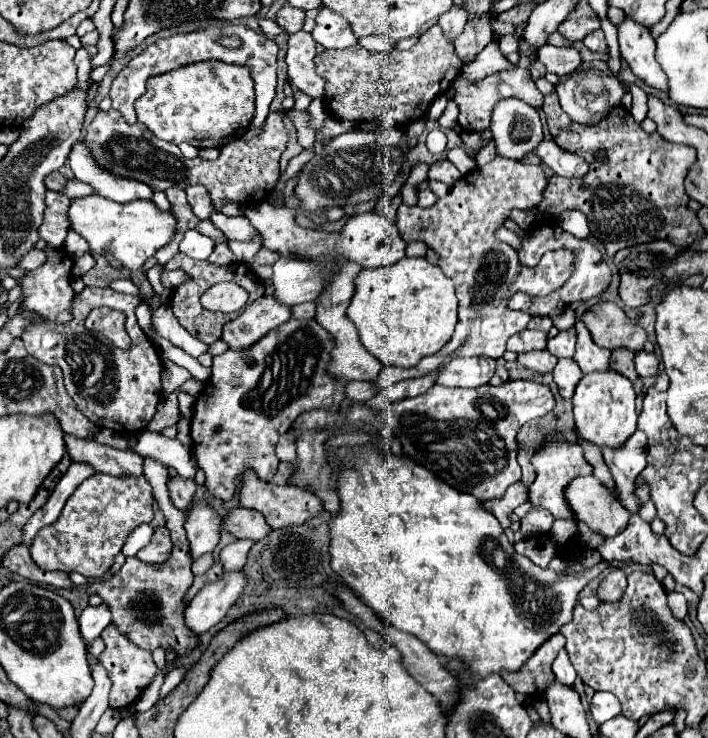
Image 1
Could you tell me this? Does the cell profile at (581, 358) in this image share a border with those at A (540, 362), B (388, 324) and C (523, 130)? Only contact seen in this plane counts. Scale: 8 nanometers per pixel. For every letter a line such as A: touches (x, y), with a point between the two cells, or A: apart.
A: apart
B: apart
C: apart

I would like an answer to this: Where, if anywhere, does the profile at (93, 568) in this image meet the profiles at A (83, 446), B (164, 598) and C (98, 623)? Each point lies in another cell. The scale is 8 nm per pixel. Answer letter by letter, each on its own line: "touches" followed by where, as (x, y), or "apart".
A: touches (118, 475)
B: touches (150, 485)
C: apart

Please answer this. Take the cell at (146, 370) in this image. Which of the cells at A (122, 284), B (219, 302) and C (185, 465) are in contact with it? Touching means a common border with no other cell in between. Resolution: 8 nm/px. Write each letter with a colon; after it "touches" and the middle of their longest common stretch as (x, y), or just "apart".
A: touches (124, 292)
B: apart
C: touches (137, 431)

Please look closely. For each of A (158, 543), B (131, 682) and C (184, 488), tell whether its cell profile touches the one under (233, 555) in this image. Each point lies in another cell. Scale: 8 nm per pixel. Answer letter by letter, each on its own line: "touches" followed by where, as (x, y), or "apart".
A: apart
B: apart
C: apart

